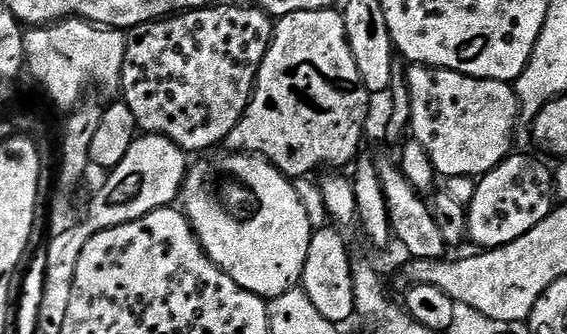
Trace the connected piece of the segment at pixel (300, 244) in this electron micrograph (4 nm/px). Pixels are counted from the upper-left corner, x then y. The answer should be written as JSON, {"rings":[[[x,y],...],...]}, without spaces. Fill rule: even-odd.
{"rings":[[[225,155],[219,160],[202,160],[199,164],[189,165],[180,193],[186,219],[194,227],[194,233],[211,262],[244,290],[263,298],[291,291],[301,281],[312,235],[310,212],[294,189],[295,181],[262,156]]]}

